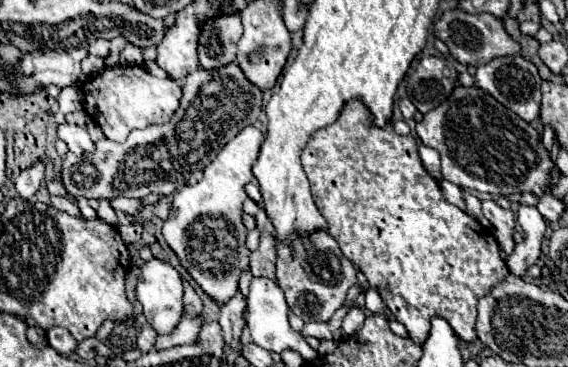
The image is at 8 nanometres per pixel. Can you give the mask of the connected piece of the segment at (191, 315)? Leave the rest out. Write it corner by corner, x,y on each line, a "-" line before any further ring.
183,280
183,288
185,288
187,312
183,314
181,322
177,324
177,328
171,334
163,334
155,340
155,350
157,351
167,350
167,348
177,346
177,344
191,344
191,342
195,342
195,338
201,330
203,304
187,280

